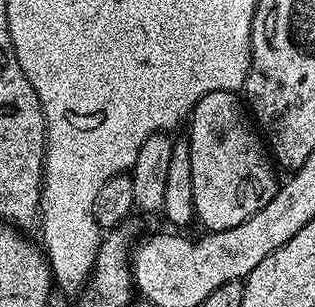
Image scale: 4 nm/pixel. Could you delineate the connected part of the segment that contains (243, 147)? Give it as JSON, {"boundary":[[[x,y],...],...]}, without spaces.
{"boundary":[[[213,91],[195,104],[189,118],[194,216],[203,220],[202,228],[207,231],[245,223],[245,219],[261,211],[261,207],[273,199],[277,188],[276,170],[265,142],[244,102],[237,98],[235,93]]]}

